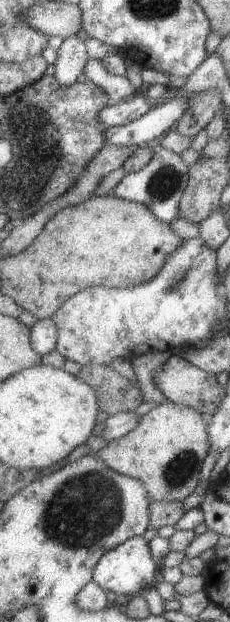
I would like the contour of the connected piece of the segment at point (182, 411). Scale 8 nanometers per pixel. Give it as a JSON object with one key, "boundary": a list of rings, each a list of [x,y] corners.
{"boundary":[[[169,400],[142,415],[140,424],[130,434],[103,444],[95,455],[102,458],[111,470],[142,480],[153,502],[182,502],[198,486],[202,462],[212,450],[206,432],[208,421],[209,416],[204,413]]]}

